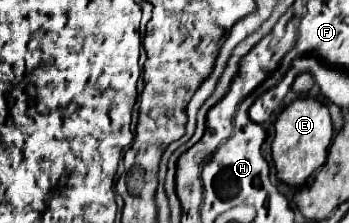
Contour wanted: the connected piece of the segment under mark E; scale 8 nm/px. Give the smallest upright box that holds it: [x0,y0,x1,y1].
[272,98,332,188]

